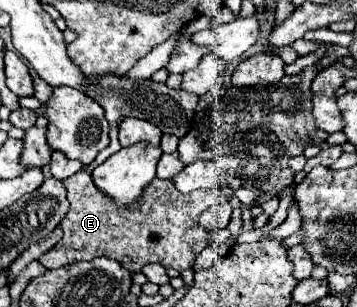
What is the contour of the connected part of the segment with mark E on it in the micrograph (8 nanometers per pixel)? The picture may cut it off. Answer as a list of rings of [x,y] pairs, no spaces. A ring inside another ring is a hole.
[[[79,171],[63,185],[67,189],[71,207],[61,221],[63,239],[39,259],[47,269],[59,269],[75,261],[91,261],[105,255],[109,259],[117,259],[131,273],[141,271],[147,263],[161,263],[165,269],[175,269],[181,273],[185,269],[191,269],[195,257],[207,247],[213,237],[211,231],[197,225],[199,213],[203,213],[211,205],[227,201],[227,197],[219,189],[193,191],[185,195],[177,191],[173,181],[153,179],[135,205],[117,207],[109,197],[101,195],[101,191],[93,185],[91,175],[85,171]]]

